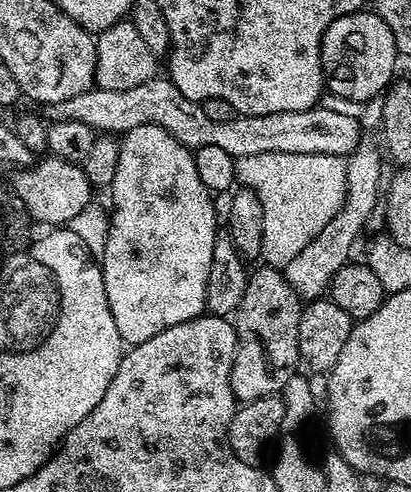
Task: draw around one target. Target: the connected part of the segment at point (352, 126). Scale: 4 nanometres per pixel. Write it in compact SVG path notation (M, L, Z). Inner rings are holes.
M156 76L135 88L113 91L92 88L72 96L70 100L48 102L42 107L42 117L51 122L77 120L89 124L96 132L122 136L128 130L153 124L165 128L183 146L192 151L217 146L236 160L245 156L261 156L269 152L282 154L328 154L346 159L364 141L365 131L360 119L343 110L330 110L326 104L305 112L273 112L269 116L239 114L229 120L213 120L202 104L181 96L170 77Z

